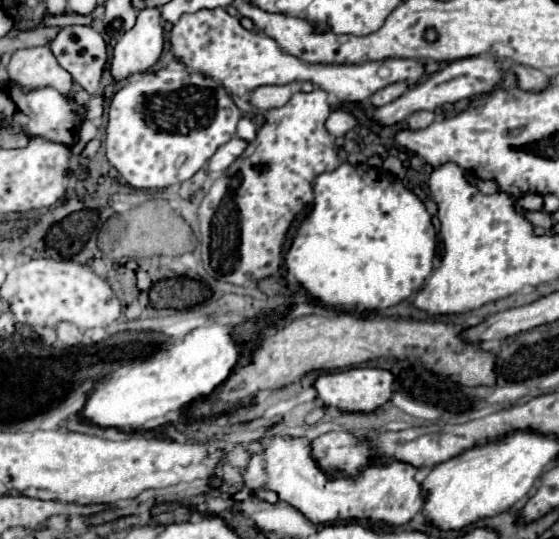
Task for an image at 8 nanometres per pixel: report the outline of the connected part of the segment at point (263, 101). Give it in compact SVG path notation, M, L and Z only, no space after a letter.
M265 85L265 87L257 87L251 93L251 103L257 109L267 111L285 105L289 97L291 97L291 85Z

